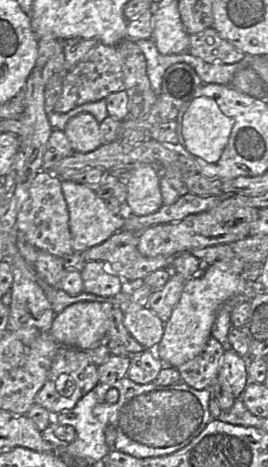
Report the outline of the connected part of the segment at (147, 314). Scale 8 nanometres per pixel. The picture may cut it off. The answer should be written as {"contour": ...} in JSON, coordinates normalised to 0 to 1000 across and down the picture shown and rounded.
{"contour":[[[474,651],[459,694],[489,719],[549,749],[575,749],[612,715],[616,692],[549,655]]]}

